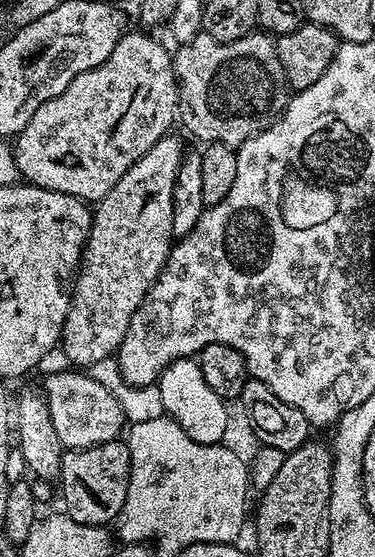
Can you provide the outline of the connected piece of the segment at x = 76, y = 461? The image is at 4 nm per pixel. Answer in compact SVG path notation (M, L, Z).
M121 439L97 444L91 448L76 448L63 451L62 475L60 477L60 496L66 499L65 511L78 523L110 526L117 521L122 513L124 498L128 494L130 481L130 446Z

